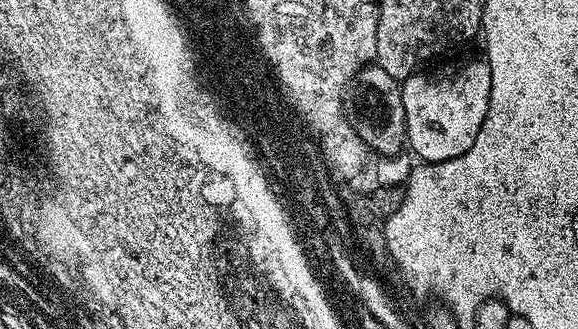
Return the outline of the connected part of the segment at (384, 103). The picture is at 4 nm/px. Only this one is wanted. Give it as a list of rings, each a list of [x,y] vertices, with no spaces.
[[[371,63],[359,69],[348,97],[348,116],[350,126],[356,131],[356,135],[360,135],[371,154],[378,153],[377,155],[388,158],[399,156],[403,152],[407,139],[402,87],[400,82],[392,79],[392,75],[388,75],[388,71],[384,71],[384,67]]]

